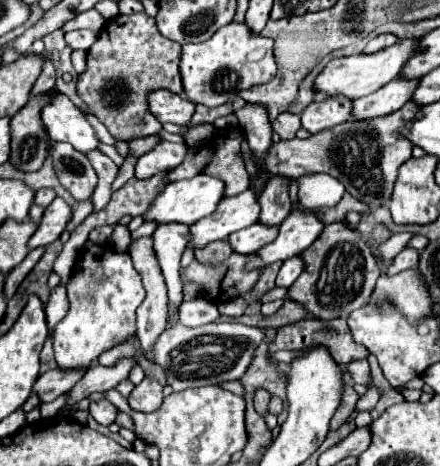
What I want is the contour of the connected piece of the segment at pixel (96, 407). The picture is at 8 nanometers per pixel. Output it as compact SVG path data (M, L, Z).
M102 398L102 400L98 400L98 402L90 402L90 408L88 408L88 410L90 410L92 418L94 418L98 424L102 424L102 426L112 424L114 418L116 418L116 406L110 404L106 398Z

